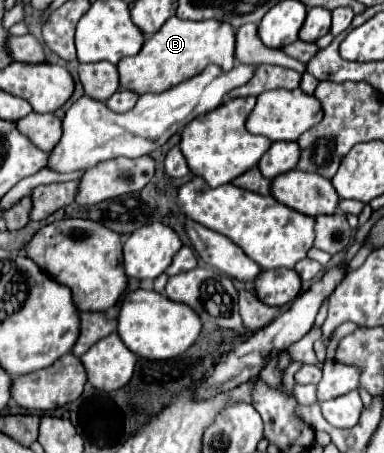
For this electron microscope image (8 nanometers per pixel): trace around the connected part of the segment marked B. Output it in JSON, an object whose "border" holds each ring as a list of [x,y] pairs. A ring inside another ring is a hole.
{"border":[[[171,17],[151,39],[145,41],[143,49],[133,55],[121,59],[117,63],[119,83],[123,89],[135,91],[137,95],[167,91],[193,75],[199,75],[207,65],[217,63],[223,71],[233,67],[233,51],[235,51],[235,29],[221,21],[183,21],[179,17]]]}

